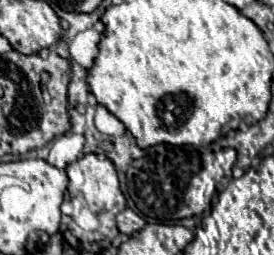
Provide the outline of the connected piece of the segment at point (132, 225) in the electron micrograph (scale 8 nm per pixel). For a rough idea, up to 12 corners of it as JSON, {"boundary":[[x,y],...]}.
{"boundary":[[130,208],[116,216],[122,234],[134,234],[146,222]]}

